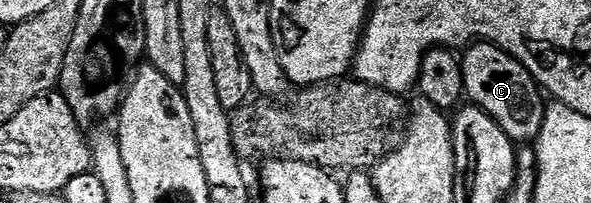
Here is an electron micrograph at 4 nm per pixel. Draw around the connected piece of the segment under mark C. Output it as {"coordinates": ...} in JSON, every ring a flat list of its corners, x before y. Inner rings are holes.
{"coordinates":[[473,43,463,53,461,72,464,75,464,90,467,99,475,107,490,114,490,118,494,118,494,122,502,126,502,130,510,139,514,142,536,140,542,130,546,100,536,79,511,54,502,51,494,44]]}

